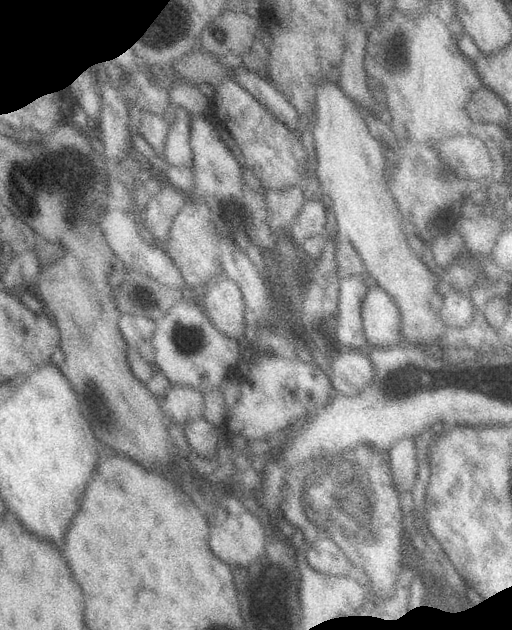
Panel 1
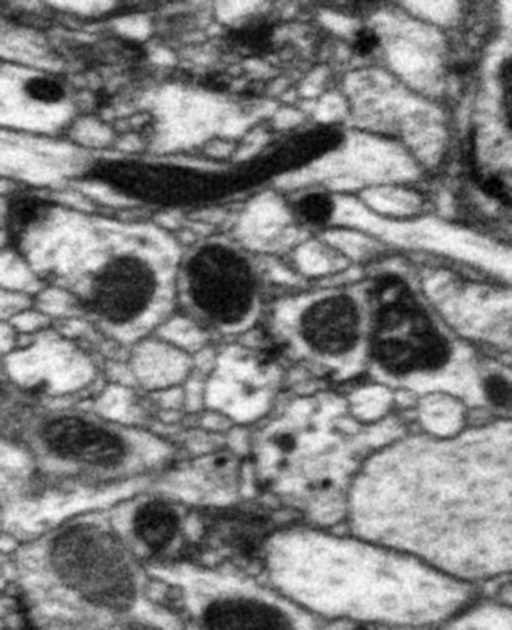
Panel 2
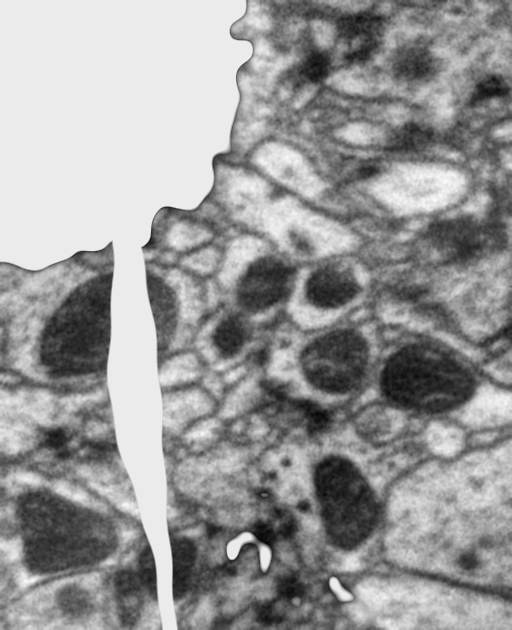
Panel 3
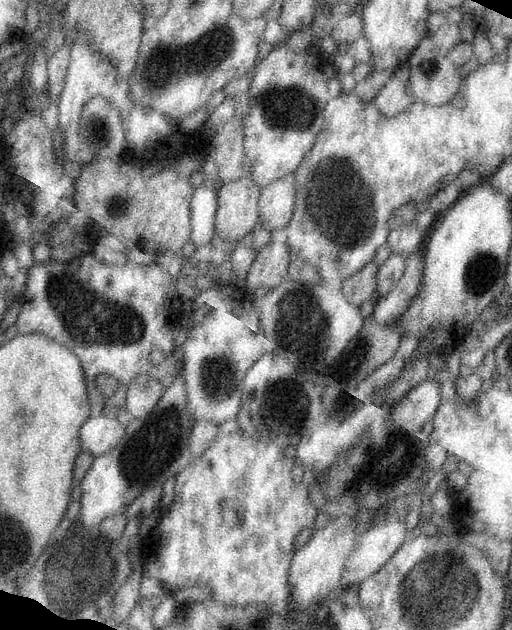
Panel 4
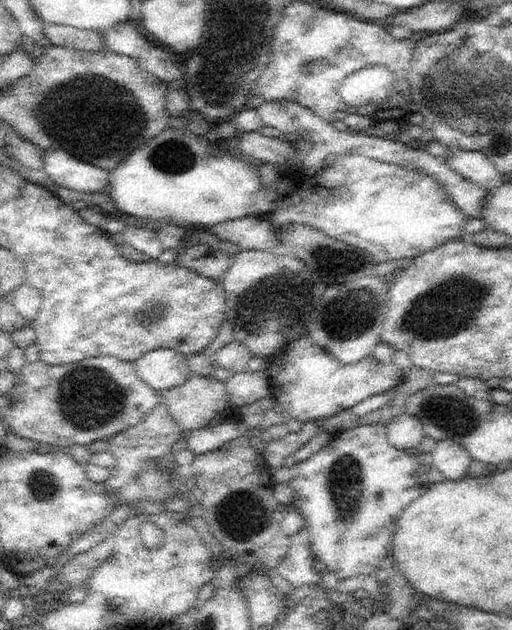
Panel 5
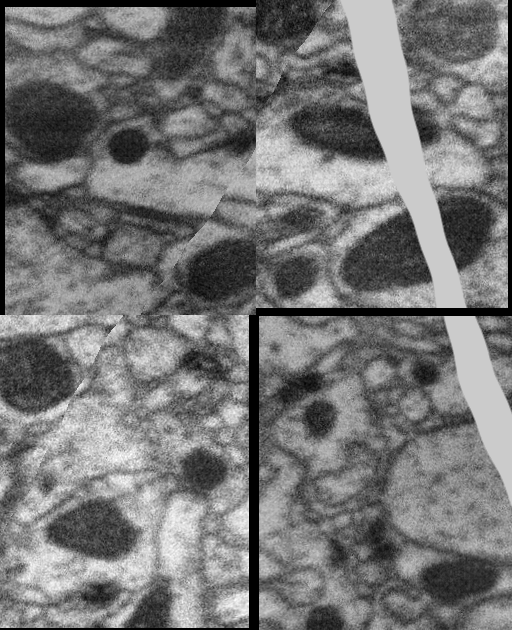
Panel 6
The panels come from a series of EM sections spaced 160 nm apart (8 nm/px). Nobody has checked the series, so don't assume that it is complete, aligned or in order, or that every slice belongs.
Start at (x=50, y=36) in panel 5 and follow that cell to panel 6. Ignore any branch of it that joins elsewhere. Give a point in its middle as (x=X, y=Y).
(x=27, y=37)

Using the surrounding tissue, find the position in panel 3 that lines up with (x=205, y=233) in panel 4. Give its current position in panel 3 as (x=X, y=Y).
(x=219, y=423)

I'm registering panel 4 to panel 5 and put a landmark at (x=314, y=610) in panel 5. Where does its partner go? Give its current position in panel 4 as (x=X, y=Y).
(x=21, y=245)

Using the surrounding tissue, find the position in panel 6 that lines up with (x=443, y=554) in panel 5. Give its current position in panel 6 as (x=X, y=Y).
(x=418, y=502)

